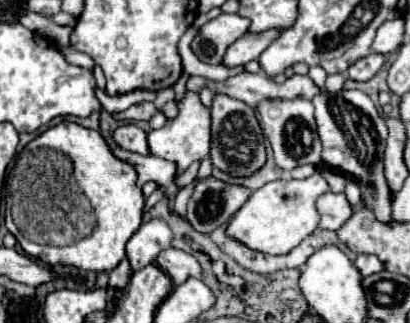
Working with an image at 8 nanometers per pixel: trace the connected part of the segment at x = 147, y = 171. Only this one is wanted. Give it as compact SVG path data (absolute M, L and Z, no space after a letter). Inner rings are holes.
M115 143L109 145L109 149L113 151L113 155L117 155L117 159L127 161L129 165L133 165L137 169L137 185L143 187L147 181L155 181L157 185L171 185L173 177L175 177L175 169L177 165L171 161L165 161L161 157L155 155L139 155L133 151L125 151L123 147L117 147Z

